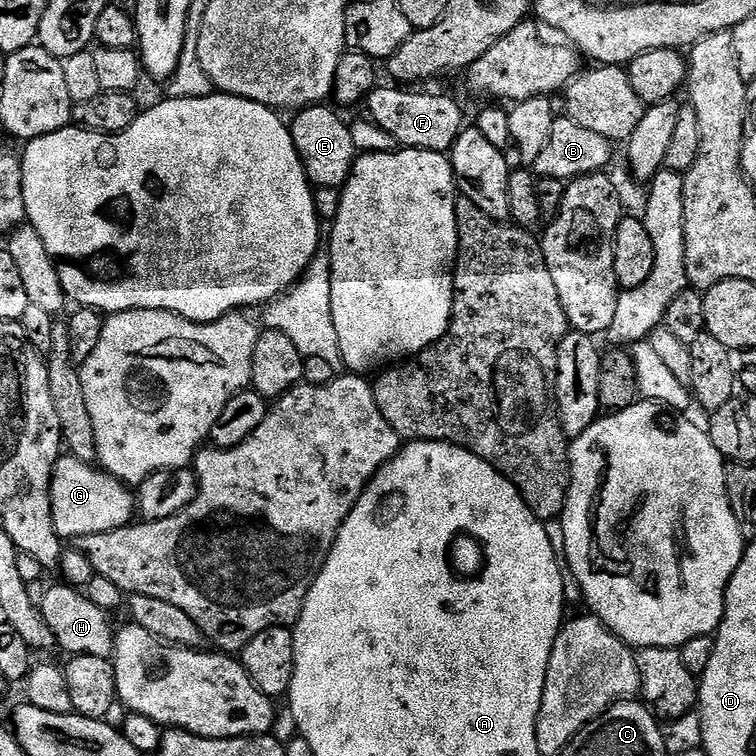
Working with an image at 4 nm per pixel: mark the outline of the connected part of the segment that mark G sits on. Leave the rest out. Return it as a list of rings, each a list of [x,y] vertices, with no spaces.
[[[64,454],[52,468],[52,517],[56,533],[65,541],[76,542],[81,536],[126,528],[137,512],[133,489],[95,463]]]

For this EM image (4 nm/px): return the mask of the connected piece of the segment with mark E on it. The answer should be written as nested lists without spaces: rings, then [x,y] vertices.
[[[313,106],[302,108],[290,120],[294,146],[304,163],[304,169],[309,181],[316,188],[330,186],[343,189],[345,182],[352,172],[353,162],[358,155],[357,148],[352,140],[349,121],[339,116],[341,113],[335,107]]]

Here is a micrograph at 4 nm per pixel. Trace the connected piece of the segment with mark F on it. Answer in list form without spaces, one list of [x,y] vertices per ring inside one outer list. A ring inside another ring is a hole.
[[[378,86],[368,96],[366,109],[371,121],[392,136],[397,145],[451,153],[462,131],[459,102],[448,96],[435,96],[432,92],[412,92],[416,90],[404,86],[391,87]]]

